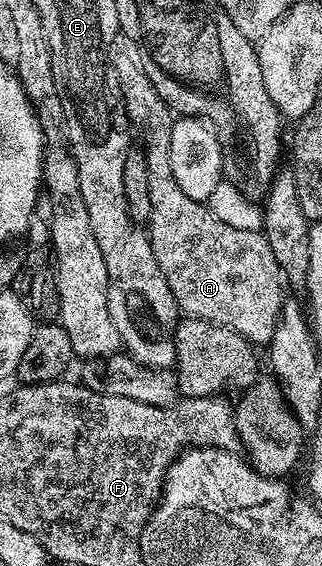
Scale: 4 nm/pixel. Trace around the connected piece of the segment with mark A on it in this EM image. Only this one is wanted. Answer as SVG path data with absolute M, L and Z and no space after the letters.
M118 33L110 43L110 64L114 64L114 72L118 72L118 84L129 123L133 127L144 126L142 145L146 152L146 173L150 179L150 216L146 223L146 233L152 241L158 268L162 268L162 276L166 276L166 284L170 284L170 292L174 292L174 300L189 318L201 318L230 328L253 344L271 342L274 328L280 318L280 309L284 306L286 286L282 281L278 261L270 250L270 244L259 230L246 231L222 223L205 203L195 202L193 198L186 196L186 192L182 192L182 188L178 188L178 180L170 164L170 136L174 112L165 104L162 96L158 96L150 76L146 76L146 68L142 68L142 48L138 48L138 44L130 40L130 36Z

